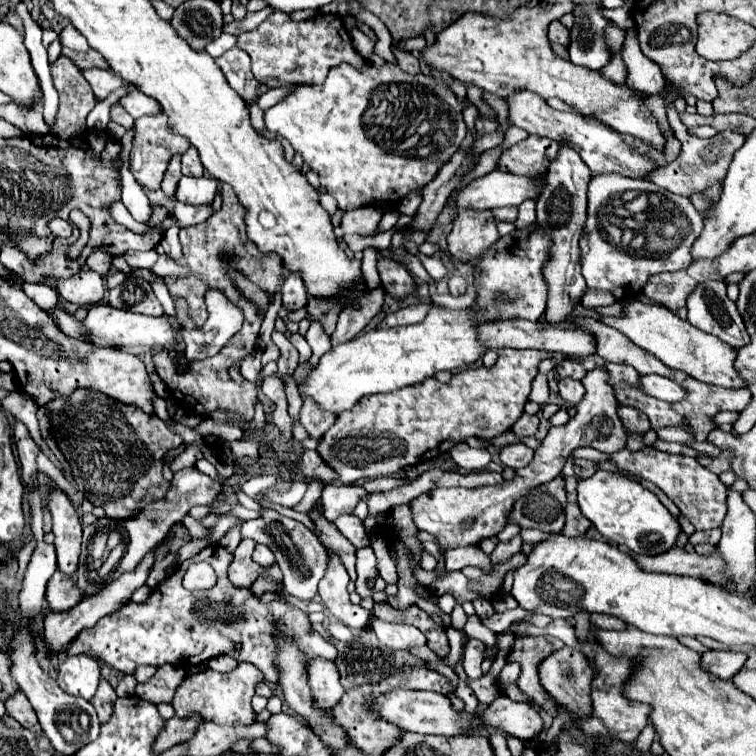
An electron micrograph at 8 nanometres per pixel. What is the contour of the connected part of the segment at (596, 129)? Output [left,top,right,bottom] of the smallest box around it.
[504,91,656,179]

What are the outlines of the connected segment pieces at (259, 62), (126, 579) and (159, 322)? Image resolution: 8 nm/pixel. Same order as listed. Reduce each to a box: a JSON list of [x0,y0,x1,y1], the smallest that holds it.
[[238,11,366,89],[44,555,154,655],[82,303,176,353]]

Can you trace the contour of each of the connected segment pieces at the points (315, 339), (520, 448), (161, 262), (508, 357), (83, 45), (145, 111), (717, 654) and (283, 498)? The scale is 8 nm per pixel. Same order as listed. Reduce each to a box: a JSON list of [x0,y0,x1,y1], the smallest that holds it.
[[296,321,330,381],[500,443,534,469],[152,255,188,277],[316,349,550,483],[59,25,90,52],[120,91,162,119],[700,651,746,679],[262,481,307,507]]

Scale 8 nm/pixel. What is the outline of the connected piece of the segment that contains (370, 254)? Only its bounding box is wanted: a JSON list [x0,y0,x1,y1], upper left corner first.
[362,249,380,287]

